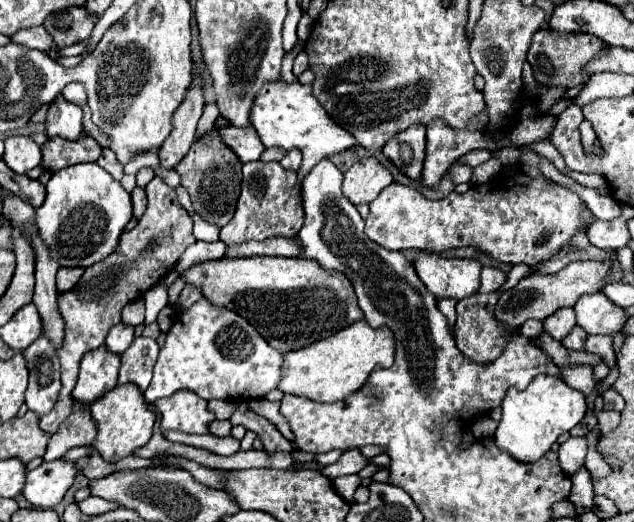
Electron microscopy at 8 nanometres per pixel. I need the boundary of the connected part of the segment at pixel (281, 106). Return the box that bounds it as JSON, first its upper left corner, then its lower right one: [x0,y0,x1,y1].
[249,80,357,194]

